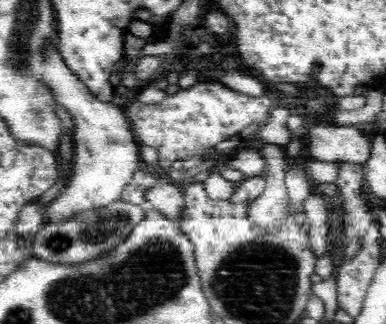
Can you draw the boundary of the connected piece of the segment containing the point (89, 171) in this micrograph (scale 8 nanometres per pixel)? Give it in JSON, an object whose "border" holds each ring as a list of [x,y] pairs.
{"border":[[[54,42],[46,46],[44,50],[44,62],[42,62],[42,69],[44,69],[44,83],[46,87],[50,87],[50,91],[54,93],[56,103],[66,106],[70,110],[70,114],[76,120],[76,130],[74,130],[74,148],[73,156],[75,166],[74,176],[70,183],[65,185],[59,194],[56,195],[49,205],[46,207],[45,220],[50,223],[60,224],[61,221],[69,220],[74,213],[88,212],[89,209],[104,208],[113,201],[121,200],[122,188],[132,182],[134,174],[142,167],[143,163],[140,156],[140,148],[138,143],[134,142],[134,133],[126,128],[126,115],[124,108],[118,108],[114,104],[104,104],[104,101],[99,100],[86,87],[86,84],[79,79],[79,76],[72,72],[65,63],[63,56],[57,49]]]}

